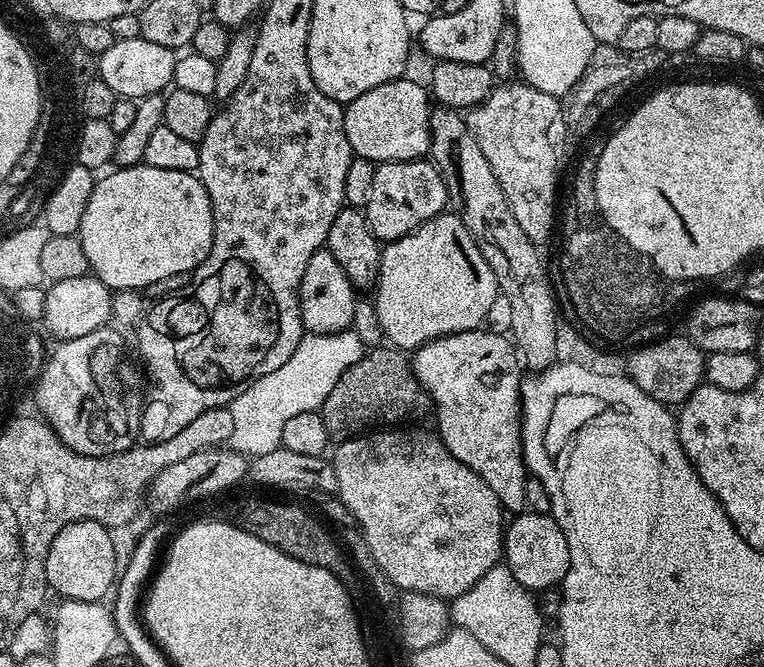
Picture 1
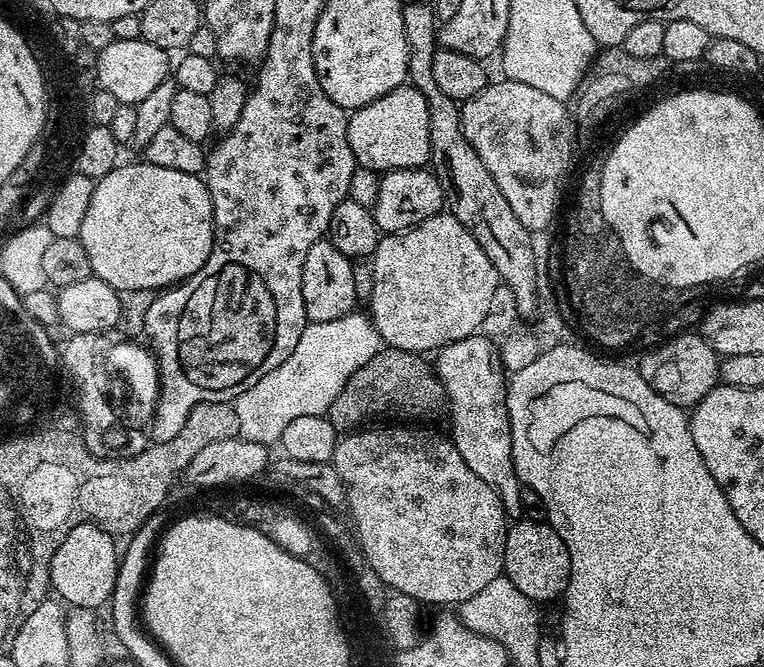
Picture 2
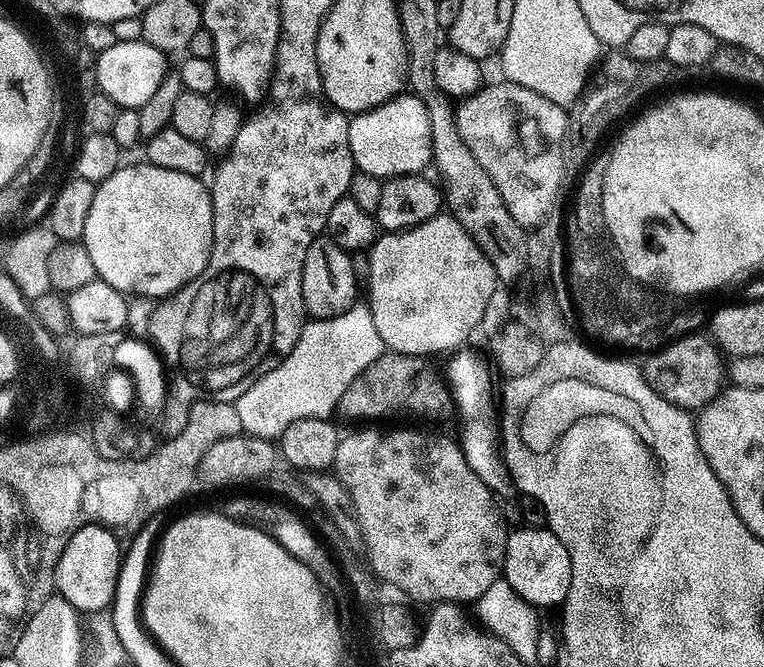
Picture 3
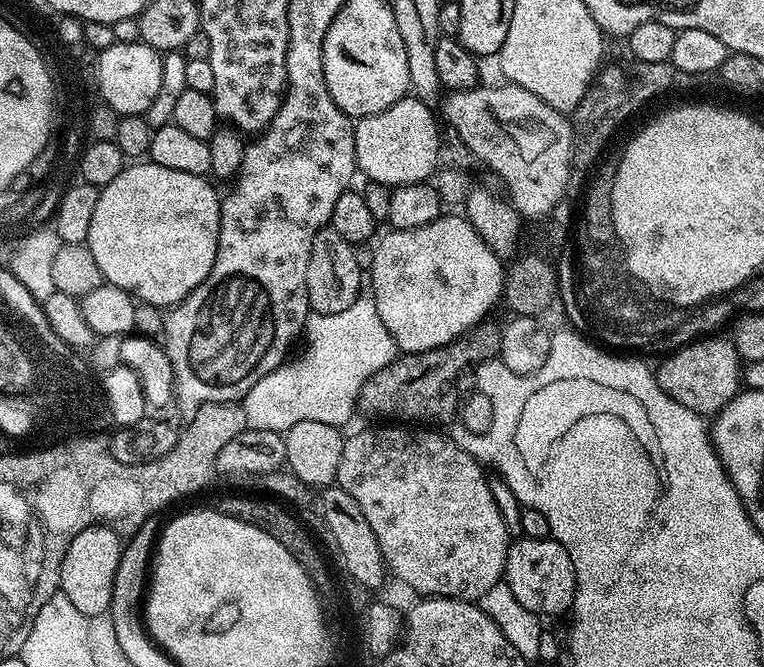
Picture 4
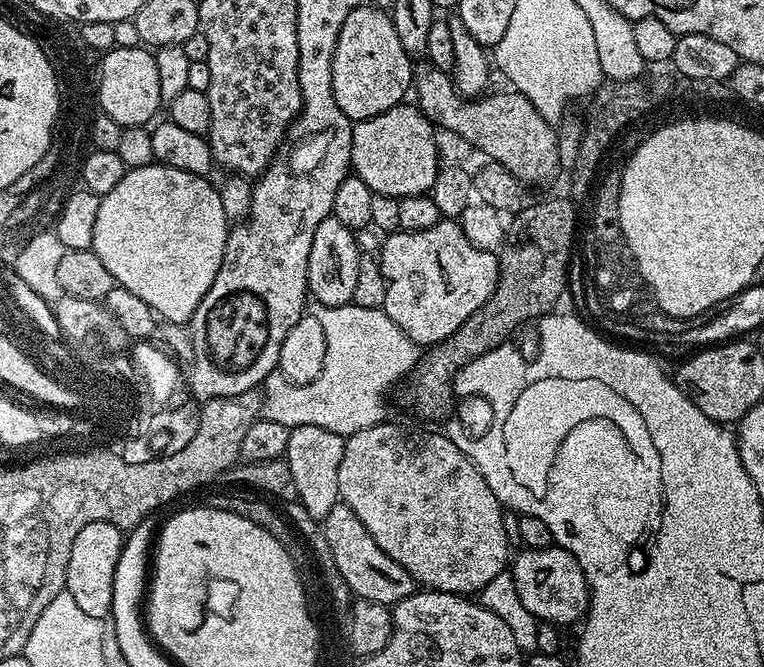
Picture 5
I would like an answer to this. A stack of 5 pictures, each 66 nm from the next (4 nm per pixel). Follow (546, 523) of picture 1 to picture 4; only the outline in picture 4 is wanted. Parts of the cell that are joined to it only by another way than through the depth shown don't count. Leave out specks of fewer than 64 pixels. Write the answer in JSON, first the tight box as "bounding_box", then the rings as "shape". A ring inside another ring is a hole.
{"bounding_box":[503,536,576,618],"shape":[[[533,536],[516,538],[509,543],[504,567],[503,583],[508,584],[514,598],[540,618],[560,616],[569,611],[576,597],[576,575],[570,554],[557,540],[539,540]]]}

